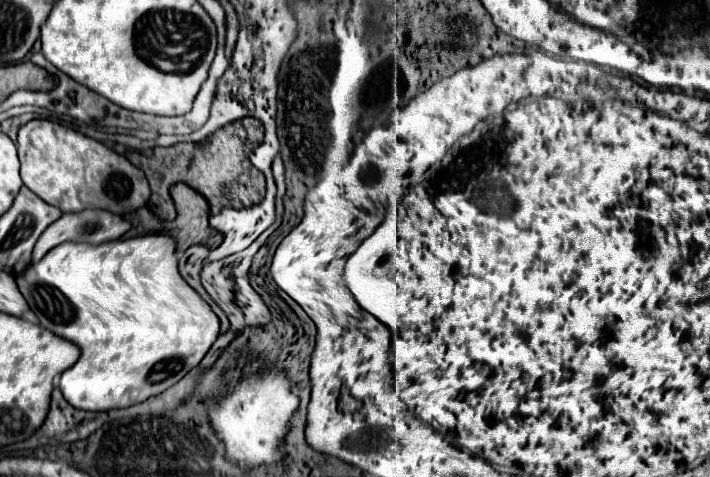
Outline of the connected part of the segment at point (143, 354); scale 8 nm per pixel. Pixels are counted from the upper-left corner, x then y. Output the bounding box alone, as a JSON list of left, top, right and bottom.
[16,234,220,412]

